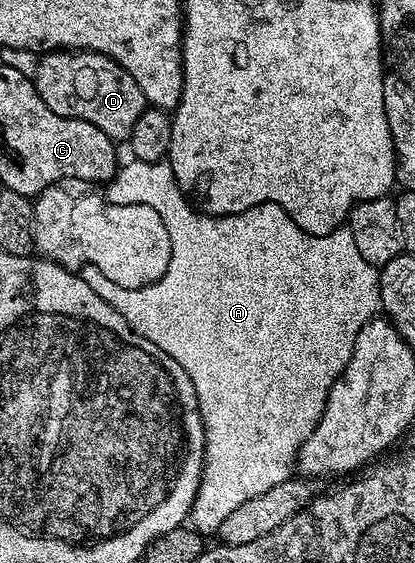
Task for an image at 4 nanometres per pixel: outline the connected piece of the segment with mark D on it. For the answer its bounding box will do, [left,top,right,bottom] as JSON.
[36,50,146,144]

